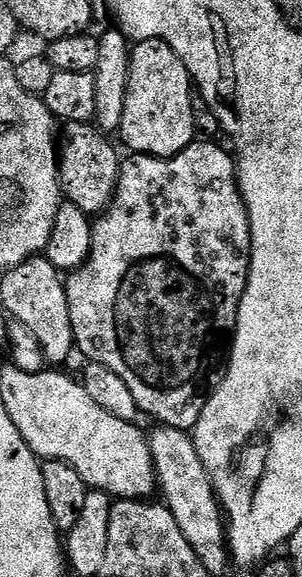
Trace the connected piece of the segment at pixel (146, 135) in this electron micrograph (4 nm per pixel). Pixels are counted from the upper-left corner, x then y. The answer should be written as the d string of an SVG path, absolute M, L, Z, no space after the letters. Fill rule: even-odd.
M141 41L133 44L130 49L130 71L128 72L128 90L126 91L126 107L122 111L122 123L118 130L131 152L145 157L173 157L182 152L185 147L197 140L195 115L191 101L194 96L194 86L184 65L170 46L164 41Z

